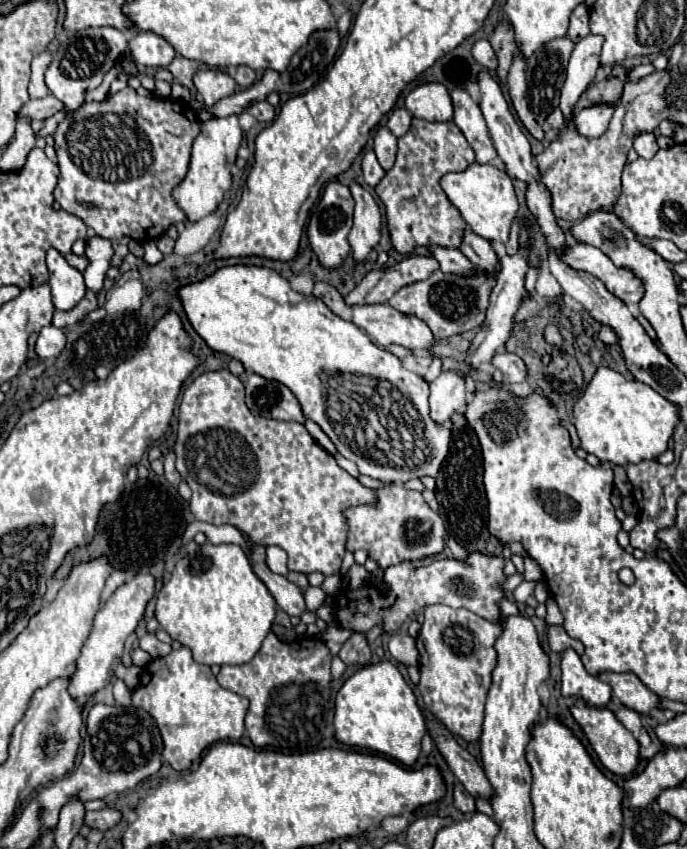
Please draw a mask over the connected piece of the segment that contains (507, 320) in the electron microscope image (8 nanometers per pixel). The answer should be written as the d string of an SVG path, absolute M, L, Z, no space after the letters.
M518 249L516 255L506 255L500 265L500 273L498 273L498 279L496 279L496 287L492 289L490 293L490 305L488 305L488 311L486 311L486 321L482 325L482 329L476 333L476 337L472 339L472 347L468 351L468 363L472 367L478 367L480 363L484 361L490 361L500 347L504 347L504 343L508 341L510 337L510 329L512 329L512 317L514 313L518 311L520 307L520 299L524 297L524 275L528 271L528 263L526 263L526 249Z

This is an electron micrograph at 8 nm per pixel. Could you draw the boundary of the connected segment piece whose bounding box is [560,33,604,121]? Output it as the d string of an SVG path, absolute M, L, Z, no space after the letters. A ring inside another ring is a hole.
M588 35L580 39L572 51L568 71L566 71L566 83L562 87L562 97L560 97L560 109L570 121L578 97L588 89L588 85L594 81L596 71L600 67L600 47L604 39L600 35Z

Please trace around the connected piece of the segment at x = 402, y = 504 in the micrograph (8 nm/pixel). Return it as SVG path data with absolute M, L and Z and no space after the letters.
M386 485L384 489L376 489L378 503L374 507L360 505L344 511L348 519L348 551L366 549L370 557L374 557L380 569L396 565L404 559L420 559L428 555L436 555L444 549L444 523L438 513L434 513L428 503L422 499L422 493L408 491L402 485Z

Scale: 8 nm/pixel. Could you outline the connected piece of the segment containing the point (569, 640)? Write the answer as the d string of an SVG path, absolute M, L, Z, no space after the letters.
M562 625L548 627L548 643L550 643L550 649L556 653L562 653L568 647L572 647L578 655L584 653L584 645L578 639L570 637Z

